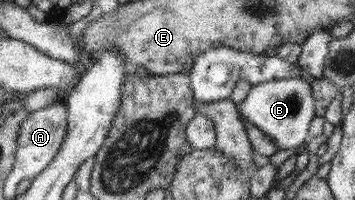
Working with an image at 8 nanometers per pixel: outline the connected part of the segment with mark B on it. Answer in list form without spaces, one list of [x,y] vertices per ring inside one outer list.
[[[303,78],[273,79],[252,85],[247,97],[238,106],[238,112],[247,122],[270,136],[281,150],[310,141],[308,128],[317,116],[312,87]]]

